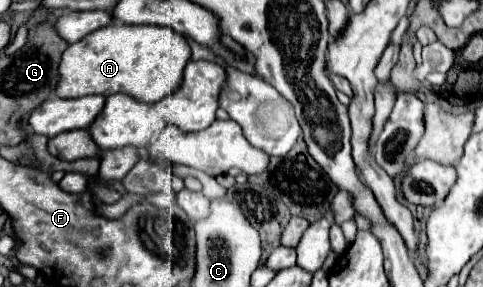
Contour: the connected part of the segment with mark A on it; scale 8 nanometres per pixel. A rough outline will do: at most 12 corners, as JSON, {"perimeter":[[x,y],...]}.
{"perimeter":[[108,24],[64,50],[60,98],[180,86],[190,46],[164,26]]}

